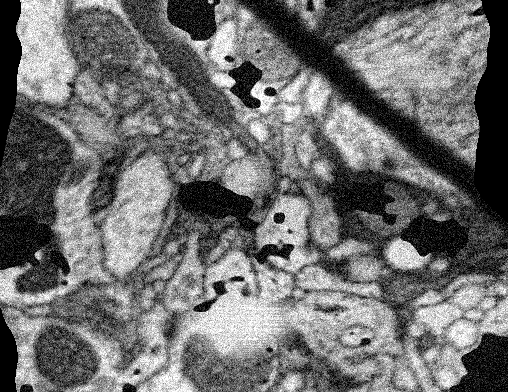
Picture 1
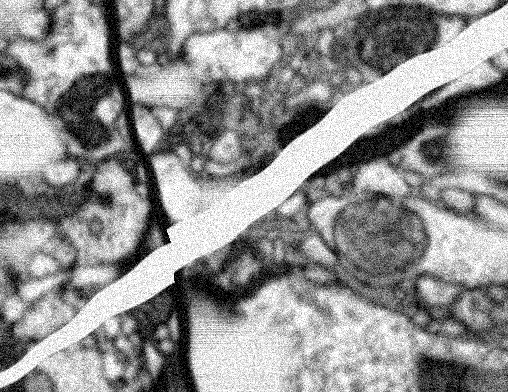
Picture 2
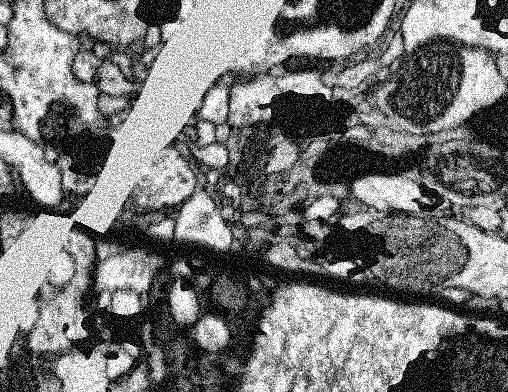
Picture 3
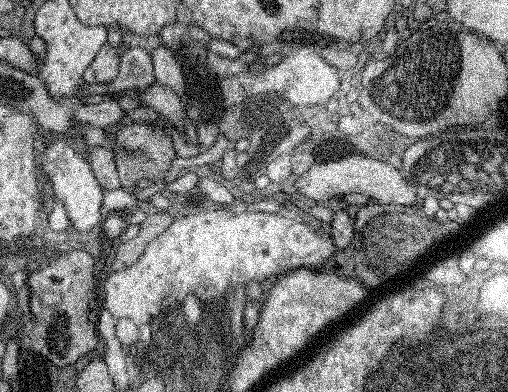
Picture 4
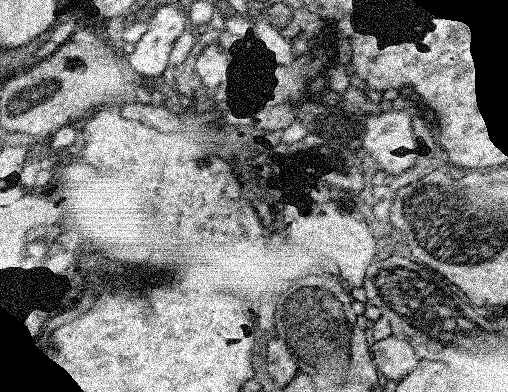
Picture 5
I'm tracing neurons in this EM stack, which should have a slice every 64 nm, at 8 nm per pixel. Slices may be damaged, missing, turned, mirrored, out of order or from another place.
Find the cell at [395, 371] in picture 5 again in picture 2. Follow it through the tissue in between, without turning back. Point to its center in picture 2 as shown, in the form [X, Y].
[499, 216]

